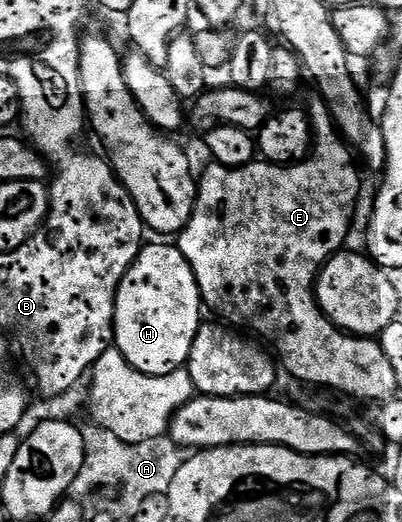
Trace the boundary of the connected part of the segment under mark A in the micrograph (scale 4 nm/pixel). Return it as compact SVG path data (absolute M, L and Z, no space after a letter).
M98 424L81 427L83 436L83 462L71 485L69 493L78 500L84 499L94 488L118 486L130 506L137 506L148 496L168 494L170 484L174 482L178 469L184 463L186 452L167 435L143 441L142 444L130 444L118 440L114 432L102 429Z

